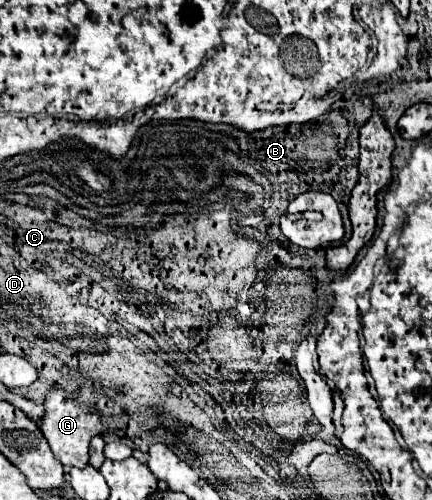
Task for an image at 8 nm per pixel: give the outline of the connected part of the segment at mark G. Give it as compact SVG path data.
M53 390L47 394L45 398L45 418L39 424L41 432L45 434L55 458L63 464L63 466L77 466L77 468L85 468L89 462L89 442L95 434L103 434L105 426L99 420L97 414L93 414L91 410L87 410L85 406L81 406L75 396L63 392L63 390Z

